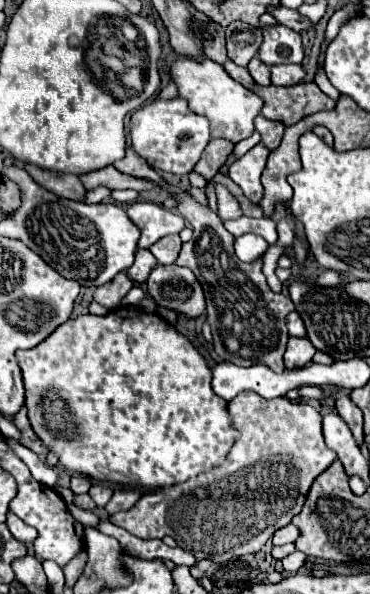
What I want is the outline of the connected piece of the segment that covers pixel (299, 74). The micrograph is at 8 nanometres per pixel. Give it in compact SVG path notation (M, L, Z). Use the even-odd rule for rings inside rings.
M273 65L271 67L271 83L273 85L297 85L305 77L301 65Z

